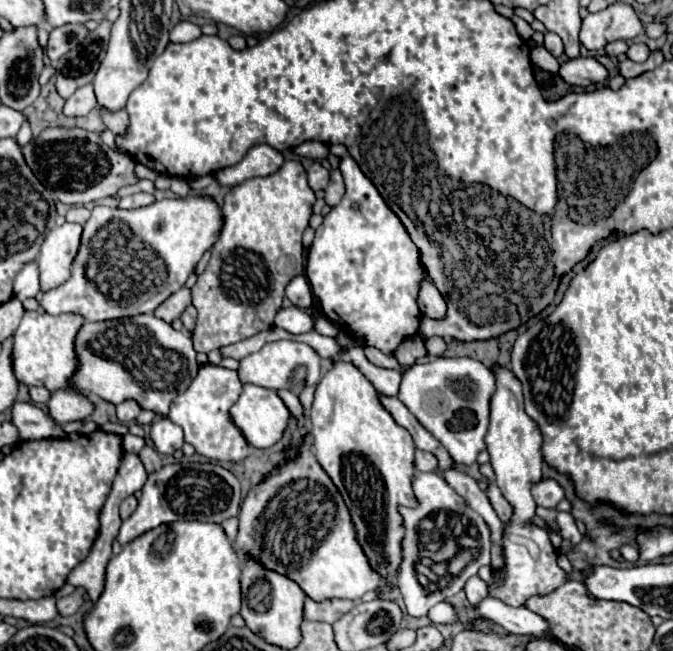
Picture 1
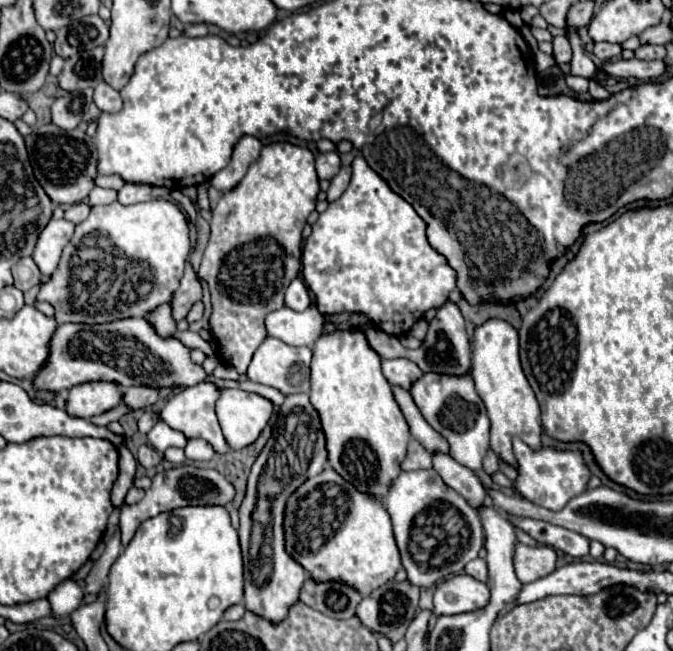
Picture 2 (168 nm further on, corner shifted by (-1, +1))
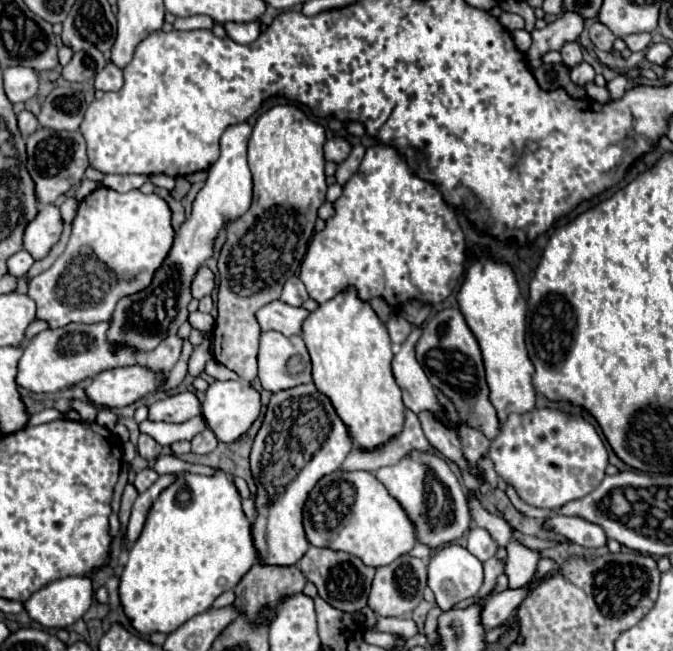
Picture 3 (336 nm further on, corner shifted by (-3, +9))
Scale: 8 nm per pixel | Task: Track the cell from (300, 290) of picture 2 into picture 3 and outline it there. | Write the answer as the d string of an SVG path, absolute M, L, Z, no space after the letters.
M293 275L291 279L287 279L287 283L283 285L283 293L279 297L283 303L293 305L293 307L301 307L301 303L307 299L307 291L305 285L301 283L301 279L297 275Z

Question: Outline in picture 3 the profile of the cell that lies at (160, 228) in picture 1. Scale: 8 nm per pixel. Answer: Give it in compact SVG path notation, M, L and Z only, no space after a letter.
M109 187L95 189L83 201L79 201L67 249L47 271L29 281L27 295L37 303L35 319L45 321L49 329L59 329L69 323L109 321L115 303L123 295L133 295L135 291L141 291L143 287L147 287L147 283L151 283L155 267L163 263L167 251L171 249L173 235L175 231L171 227L171 209L159 195L143 195L139 189L127 193L117 193Z

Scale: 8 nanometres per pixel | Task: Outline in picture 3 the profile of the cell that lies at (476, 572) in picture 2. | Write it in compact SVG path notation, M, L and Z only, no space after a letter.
M471 527L469 531L469 539L467 539L467 549L479 559L479 561L487 561L489 557L495 555L497 551L497 543L493 541L491 533L483 527Z

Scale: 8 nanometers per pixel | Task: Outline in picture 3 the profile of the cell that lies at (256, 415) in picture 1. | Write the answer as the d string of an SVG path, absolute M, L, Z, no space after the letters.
M237 379L237 381L211 381L209 389L205 391L201 409L203 409L203 419L205 419L207 427L215 433L215 437L223 443L231 443L231 441L237 441L259 417L261 399L259 399L259 393L247 381L241 381L241 379Z

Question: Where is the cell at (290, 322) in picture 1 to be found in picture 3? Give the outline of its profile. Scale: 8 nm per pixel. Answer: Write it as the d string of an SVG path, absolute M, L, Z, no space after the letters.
M271 301L255 313L261 331L279 331L283 335L301 335L301 323L307 315L309 311L303 307L291 307L281 301Z

